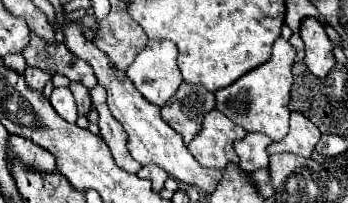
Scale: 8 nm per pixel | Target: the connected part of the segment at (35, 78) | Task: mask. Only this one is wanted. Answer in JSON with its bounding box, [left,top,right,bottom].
[23,66,51,92]

